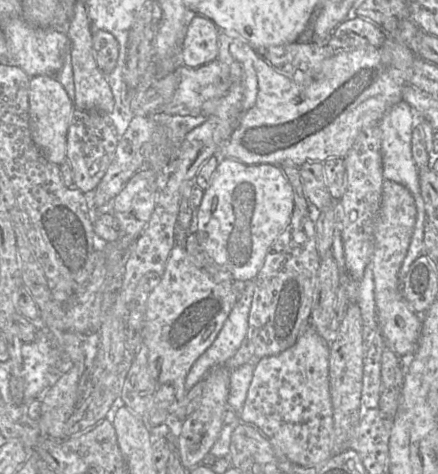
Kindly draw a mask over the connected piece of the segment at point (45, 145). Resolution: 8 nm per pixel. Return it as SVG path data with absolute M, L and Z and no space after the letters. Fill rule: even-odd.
M38 75L29 81L30 135L34 144L51 163L60 165L66 159L68 128L74 104L54 76Z

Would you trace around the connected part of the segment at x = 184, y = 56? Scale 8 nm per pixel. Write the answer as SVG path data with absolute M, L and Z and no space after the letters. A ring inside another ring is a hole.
M195 14L181 43L181 65L200 67L218 57L220 30L209 18Z

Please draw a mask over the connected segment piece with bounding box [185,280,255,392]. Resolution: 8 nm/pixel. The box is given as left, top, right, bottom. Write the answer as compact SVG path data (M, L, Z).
M248 280L214 342L192 365L185 380L186 392L217 366L224 365L247 338L255 281Z

